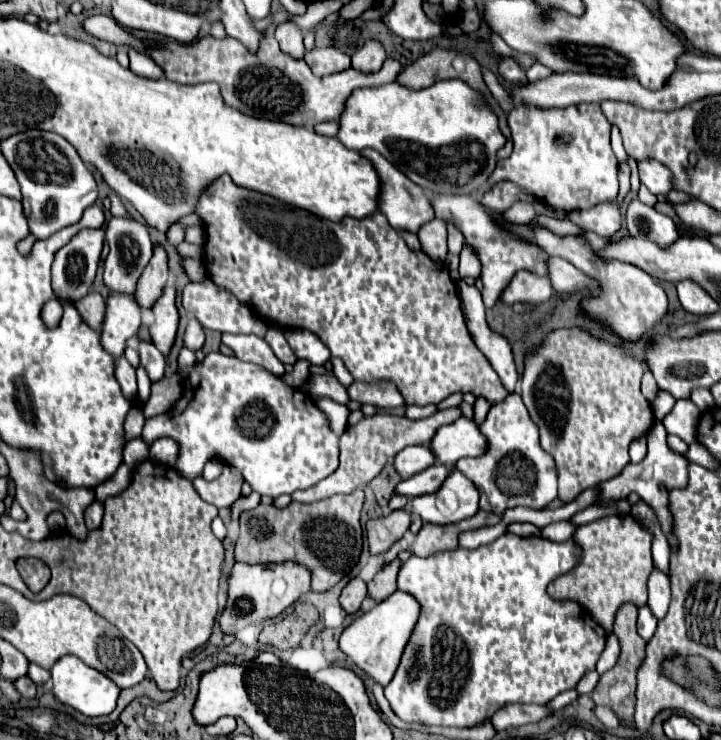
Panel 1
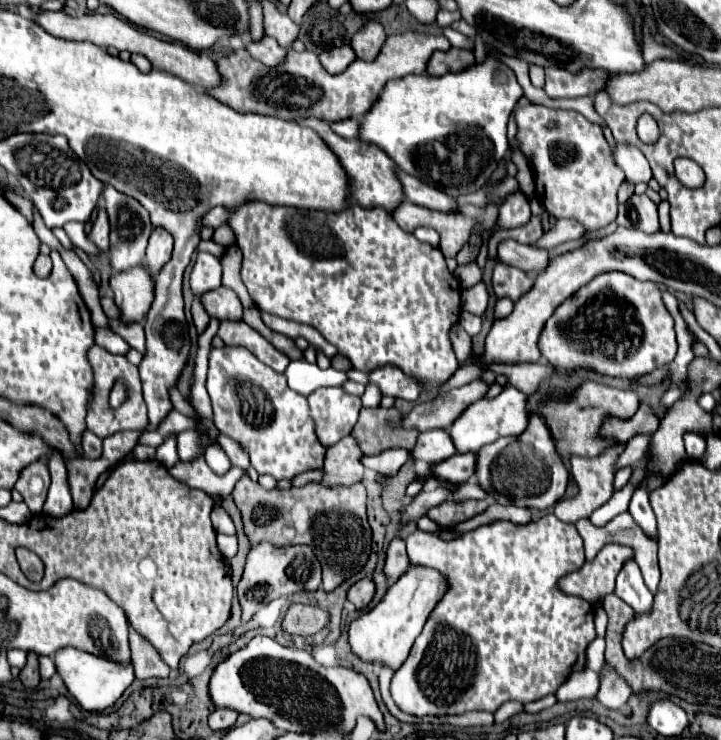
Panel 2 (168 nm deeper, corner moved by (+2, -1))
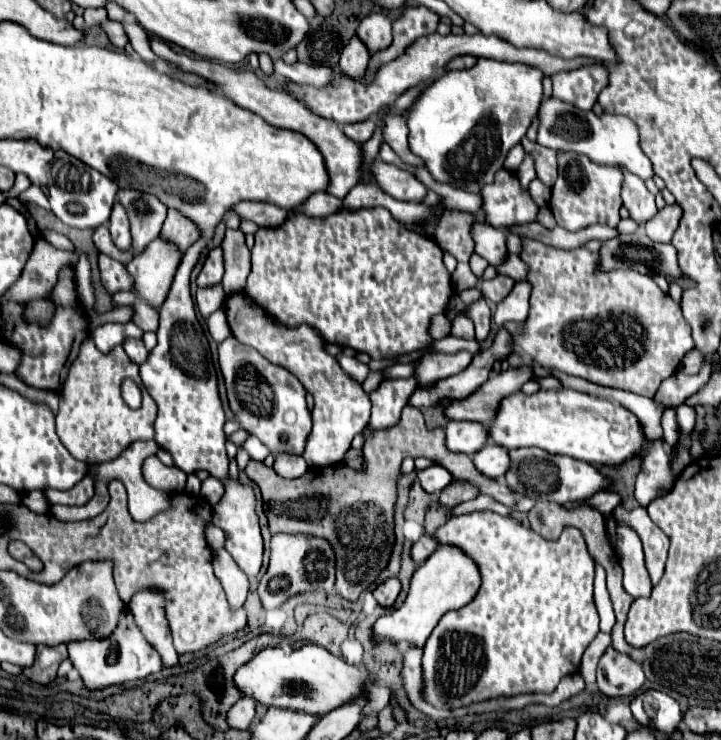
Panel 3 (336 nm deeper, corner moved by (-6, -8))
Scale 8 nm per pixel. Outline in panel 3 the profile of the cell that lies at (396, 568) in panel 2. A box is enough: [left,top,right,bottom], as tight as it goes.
[412,534,438,564]

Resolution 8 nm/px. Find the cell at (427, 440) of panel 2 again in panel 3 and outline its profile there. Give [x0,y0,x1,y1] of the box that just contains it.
[446,420,490,456]

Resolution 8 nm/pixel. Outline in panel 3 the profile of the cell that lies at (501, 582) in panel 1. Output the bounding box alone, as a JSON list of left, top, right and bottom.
[424,512,600,710]

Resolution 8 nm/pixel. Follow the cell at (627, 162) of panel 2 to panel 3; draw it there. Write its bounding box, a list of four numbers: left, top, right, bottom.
[538,98,654,180]

